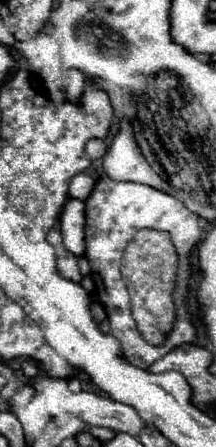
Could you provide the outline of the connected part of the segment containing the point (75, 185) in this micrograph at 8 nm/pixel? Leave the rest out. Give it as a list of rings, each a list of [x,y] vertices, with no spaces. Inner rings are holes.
[[[78,173],[70,179],[70,197],[78,197],[86,201],[94,191],[94,185],[96,185],[96,179],[90,173]]]

